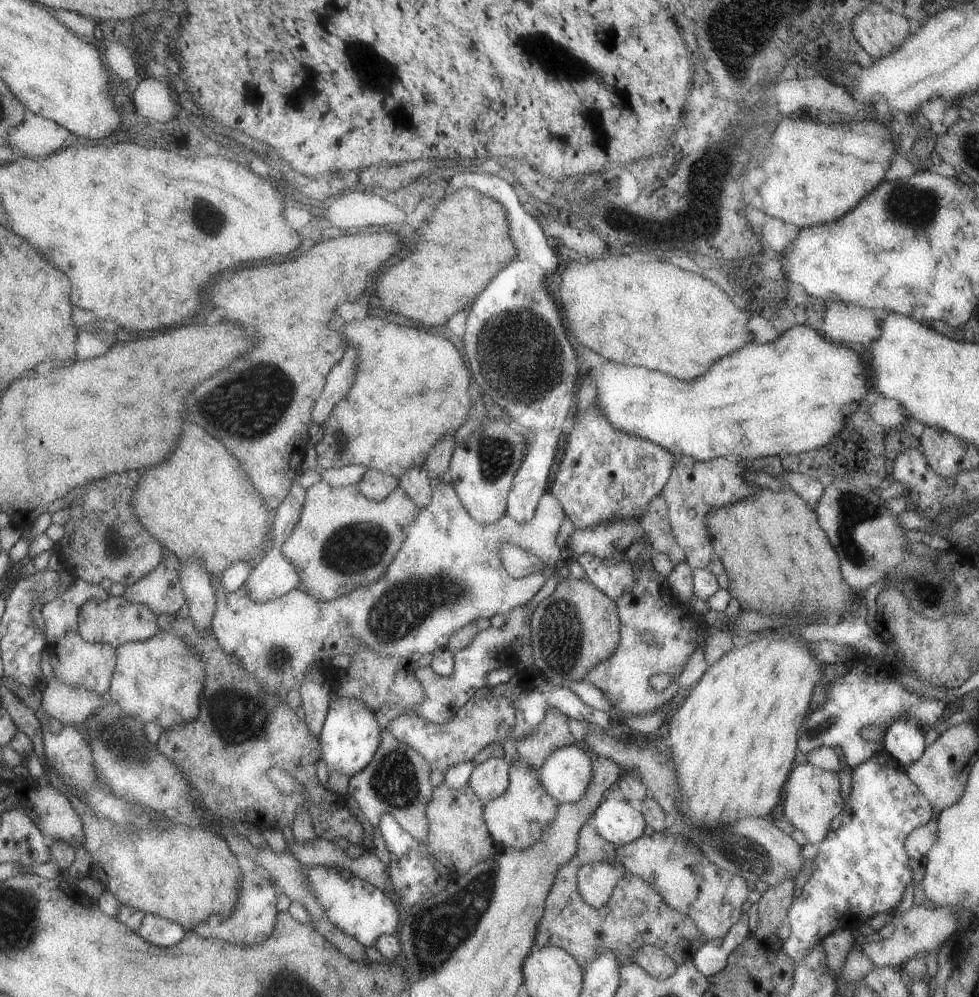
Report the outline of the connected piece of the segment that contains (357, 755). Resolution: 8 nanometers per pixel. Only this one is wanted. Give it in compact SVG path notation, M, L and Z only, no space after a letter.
M332 697L319 734L321 762L329 773L354 775L371 762L379 746L379 734L379 722L369 706L357 698Z

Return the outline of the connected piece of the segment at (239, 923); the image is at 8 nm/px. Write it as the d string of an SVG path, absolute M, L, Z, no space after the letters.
M256 870L243 872L241 880L239 880L239 894L235 900L235 908L229 914L229 918L223 918L219 914L211 914L203 922L199 922L192 931L201 938L221 939L229 944L239 944L239 946L264 943L271 936L271 931L277 922L277 892L276 886L273 886L267 878L263 878Z

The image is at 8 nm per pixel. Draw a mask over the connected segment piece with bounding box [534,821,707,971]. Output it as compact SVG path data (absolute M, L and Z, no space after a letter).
M590 821L579 829L575 854L569 862L559 866L547 898L543 916L535 926L534 947L555 946L567 951L584 971L601 950L611 950L617 958L617 966L633 963L635 950L643 946L654 946L663 950L679 966L693 960L693 954L707 940L697 930L691 918L673 910L655 889L638 876L625 872L609 895L603 908L589 906L577 888L577 870L582 864L613 862L615 847L601 838Z

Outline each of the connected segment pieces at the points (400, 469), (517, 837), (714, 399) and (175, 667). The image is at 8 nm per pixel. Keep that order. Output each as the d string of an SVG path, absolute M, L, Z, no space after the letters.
M333 316L331 330L337 330L357 350L355 384L347 390L347 396L335 405L331 414L321 424L318 435L321 440L313 447L316 450L316 470L341 469L347 465L363 465L399 478L413 466L421 466L436 442L443 434L454 432L467 422L469 409L474 405L467 394L470 371L465 368L462 356L455 346L441 334L433 336L419 328L389 324L379 318L367 316L365 320L343 322Z
M525 762L508 764L508 785L501 796L486 802L483 807L483 822L493 842L500 848L513 848L513 850L525 850L533 842L539 840L543 830L551 826L559 802L551 798L543 786L539 784L535 768L531 768Z
M793 325L777 339L767 344L750 342L731 354L715 360L701 378L689 382L661 374L656 370L603 362L601 372L591 372L597 390L597 406L607 422L625 434L655 442L669 450L675 458L691 457L708 461L715 457L753 461L764 456L798 454L815 450L833 438L843 428L839 406L859 400L870 389L868 372L863 370L859 356L851 348L824 338L819 331L803 325Z
M157 631L155 636L143 641L131 641L119 645L116 649L116 665L110 678L108 693L111 701L119 706L125 716L131 716L145 723L157 724L162 730L171 730L177 724L194 721L198 715L205 672L201 670L199 656L191 650L191 646L179 640L171 631Z

